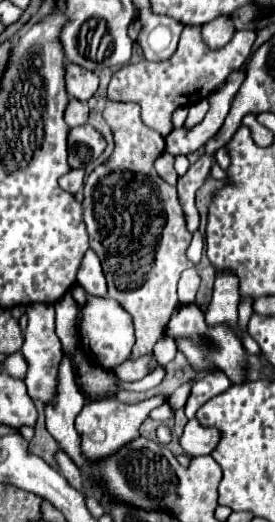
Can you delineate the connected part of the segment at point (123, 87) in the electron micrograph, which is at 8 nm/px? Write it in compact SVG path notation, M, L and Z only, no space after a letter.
M185 26L179 48L171 58L161 62L141 60L137 64L127 64L119 68L109 82L109 100L139 104L145 124L149 124L161 136L167 136L173 130L173 110L177 110L179 106L191 106L213 94L215 88L221 86L231 72L243 66L243 62L251 54L253 42L253 32L235 32L229 44L213 50L203 42L201 26Z

